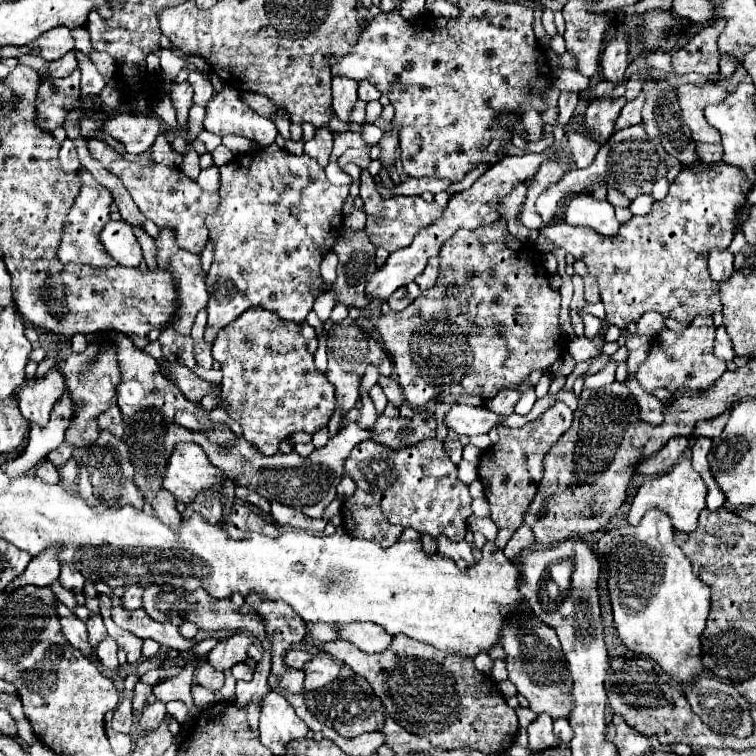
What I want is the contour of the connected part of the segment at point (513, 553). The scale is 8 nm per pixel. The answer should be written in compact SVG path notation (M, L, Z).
M522 525L522 527L512 535L512 539L508 541L508 545L506 545L504 553L510 557L510 561L516 561L516 559L518 559L518 555L520 555L520 551L522 551L522 549L532 547L532 543L534 543L532 529L530 529L528 525Z

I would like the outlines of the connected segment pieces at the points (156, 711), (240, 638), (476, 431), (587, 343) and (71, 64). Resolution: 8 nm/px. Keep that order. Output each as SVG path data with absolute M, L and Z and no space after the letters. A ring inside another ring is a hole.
M156 701L154 705L146 705L138 719L138 731L154 731L160 727L162 719L166 715L166 707L162 701Z
M234 633L230 641L220 641L210 653L208 653L208 663L216 667L218 671L230 669L238 661L246 661L248 657L248 647L254 643L254 635L250 633Z
M454 403L448 415L444 417L444 423L454 429L458 435L482 435L488 433L502 417L488 411L486 407L470 407L462 403Z
M596 335L596 339L576 337L568 345L568 353L574 357L574 361L588 361L588 359L594 359L602 353L602 343L604 343L602 335Z
M72 49L64 57L52 61L52 65L50 65L50 77L66 77L76 67L78 67L78 63L76 63L76 49Z

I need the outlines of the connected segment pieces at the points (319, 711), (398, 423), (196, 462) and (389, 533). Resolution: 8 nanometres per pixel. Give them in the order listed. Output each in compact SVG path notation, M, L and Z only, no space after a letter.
M342 667L342 681L328 683L316 691L302 691L308 711L326 727L332 727L342 737L358 737L366 731L378 731L384 721L384 707L364 677L358 677L350 667Z
M418 411L412 419L404 417L390 419L386 415L380 415L372 429L372 441L394 451L414 447L416 443L434 437L436 437L436 419L430 411Z
M178 443L168 457L162 487L168 489L176 501L190 503L202 489L218 487L224 475L206 457L196 443Z
M356 489L352 497L342 501L340 517L342 529L350 537L370 539L382 547L396 543L404 531L402 525L392 525L378 507L378 501L362 489Z

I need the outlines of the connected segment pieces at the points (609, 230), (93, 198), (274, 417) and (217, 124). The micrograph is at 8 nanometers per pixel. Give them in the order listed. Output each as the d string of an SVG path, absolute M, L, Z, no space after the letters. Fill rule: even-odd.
M576 195L564 215L568 225L588 227L604 237L612 237L618 233L620 223L614 217L614 207L608 201L598 201L590 195Z
M82 169L80 173L82 177L82 189L66 217L66 225L64 225L64 235L58 247L58 259L66 261L66 263L86 263L86 265L94 265L94 267L110 267L116 265L116 261L112 261L106 251L102 249L98 235L104 229L104 225L110 221L110 203L112 203L112 193L110 189L102 187L92 173L88 173L86 169Z
M252 307L242 313L236 321L222 327L212 345L212 357L222 365L222 399L228 405L228 411L234 421L240 423L242 435L248 443L252 443L262 455L278 453L278 445L284 439L290 439L298 431L316 433L328 425L332 409L336 405L334 385L314 367L314 357L308 353L308 341L316 337L314 327L306 321L284 321L274 311Z
M226 85L208 105L206 105L206 119L204 129L212 131L220 137L232 133L242 135L258 145L274 143L278 129L268 117L258 115L248 105L242 103L240 91Z

